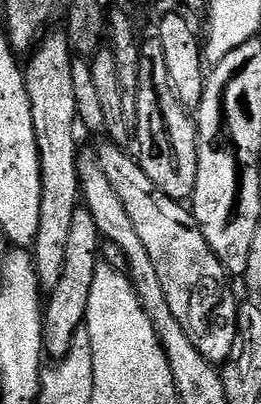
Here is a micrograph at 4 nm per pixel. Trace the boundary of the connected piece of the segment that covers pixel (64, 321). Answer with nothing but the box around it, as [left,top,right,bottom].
[44,207,102,359]

